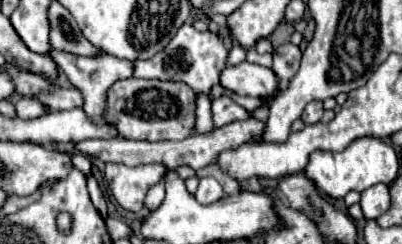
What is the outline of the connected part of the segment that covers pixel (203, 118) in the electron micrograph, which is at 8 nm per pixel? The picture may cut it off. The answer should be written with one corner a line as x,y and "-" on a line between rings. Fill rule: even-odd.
201,94
201,98
197,100
197,110
195,110
195,126
193,126
195,134
211,134
213,130
213,122
207,116
207,104
211,104
211,100
205,94

